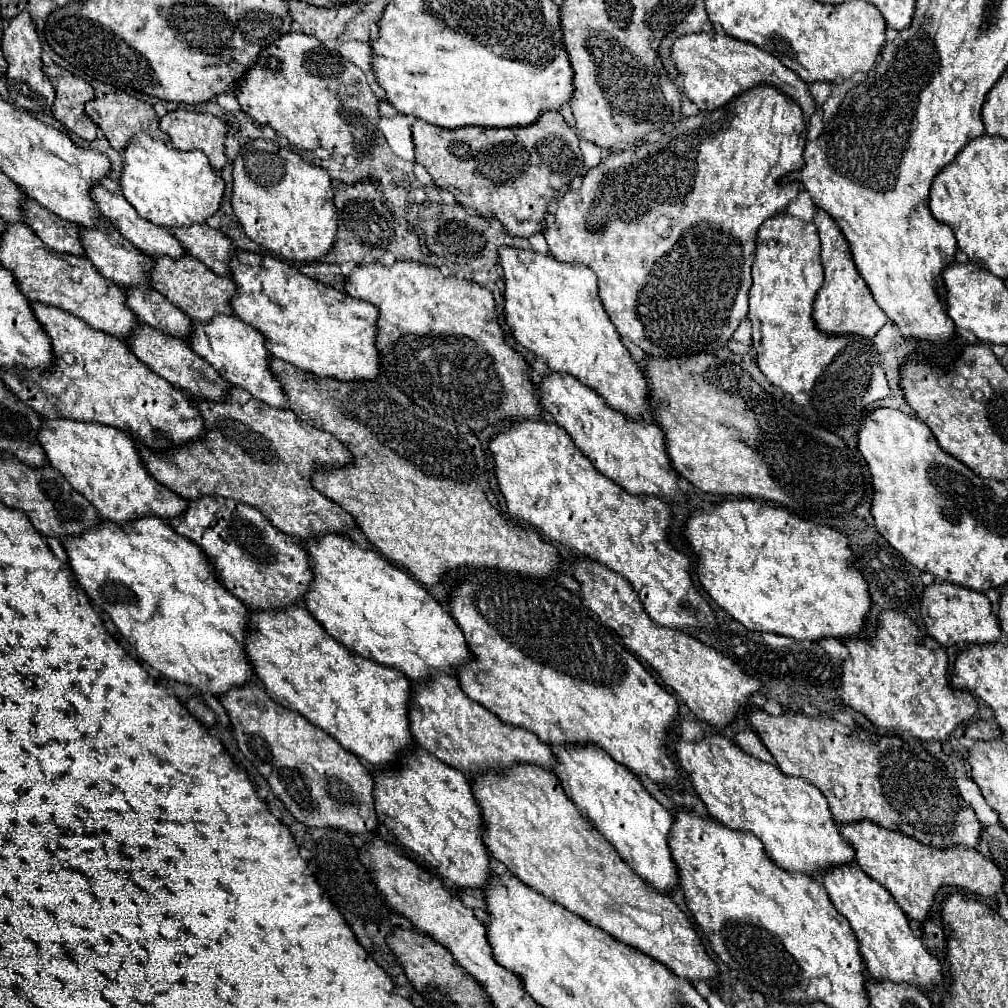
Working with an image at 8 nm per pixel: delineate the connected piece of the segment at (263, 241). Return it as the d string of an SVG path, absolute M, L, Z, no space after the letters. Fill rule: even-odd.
M252 140L236 154L232 176L232 210L252 242L296 262L318 260L330 250L336 236L336 212L326 170L304 162L290 148Z

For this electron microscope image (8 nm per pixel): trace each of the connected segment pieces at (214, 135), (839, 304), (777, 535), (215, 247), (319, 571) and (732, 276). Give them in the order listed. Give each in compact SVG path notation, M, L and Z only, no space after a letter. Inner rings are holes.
M178 108L160 118L160 130L170 136L176 150L202 150L214 170L220 172L224 168L224 138L228 134L228 124L220 118Z
M818 210L814 224L820 234L822 242L822 266L824 266L824 284L816 294L814 306L812 306L812 320L816 328L830 336L862 336L862 338L874 338L878 330L886 324L886 314L880 310L880 306L874 302L870 290L866 288L866 282L858 274L854 260L850 258L850 248L840 232L840 228L834 224L834 220Z
M734 498L734 500L722 500L720 504L716 504L712 510L694 510L690 514L690 518L686 520L686 524L682 526L682 536L686 546L698 556L698 566L696 566L696 574L698 580L702 584L702 588L710 594L710 598L722 608L726 610L730 616L734 616L742 626L746 626L748 630L756 630L756 632L774 632L774 634L782 634L782 636L790 636L794 640L820 640L820 638L852 638L856 636L862 628L864 622L862 618L868 614L870 610L870 596L868 596L868 588L866 588L866 580L862 578L862 574L850 564L852 552L848 546L848 540L834 528L830 526L822 526L816 524L812 520L804 520L798 518L796 514L786 512L780 506L774 506L772 502L762 502L762 498Z
M194 224L170 228L170 234L182 244L188 256L200 260L218 276L230 276L230 272L226 272L226 260L236 246L220 230L210 228L208 224Z
M342 534L312 536L302 546L308 552L310 570L314 574L314 580L310 582L304 596L304 604L310 610L310 614L322 624L322 628L340 644L344 644L352 652L358 652L360 656L366 656L370 660L374 658L380 664L398 668L414 682L426 680L428 674L434 670L448 674L450 670L456 670L472 660L462 630L452 620L448 610L442 604L438 604L404 570L400 570L398 566L394 566L392 562L388 562L372 550L362 550L356 542Z
M772 84L754 86L740 96L732 98L730 104L714 112L698 112L696 116L682 116L678 124L666 124L664 134L660 138L668 140L666 152L610 152L606 160L602 160L596 168L590 168L582 178L582 186L578 190L568 190L558 198L558 210L550 226L542 230L550 252L560 262L582 262L592 268L598 276L598 290L602 306L614 324L620 336L630 338L638 348L642 348L648 356L682 356L682 354L698 354L698 352L714 352L718 346L724 346L740 320L748 314L748 290L752 286L750 266L754 262L754 242L756 232L764 220L780 214L786 206L798 196L800 184L788 182L780 184L778 180L790 172L796 172L804 166L804 144L806 144L806 122L802 108L794 104L794 100L782 94ZM670 146L680 146L678 152L670 152Z

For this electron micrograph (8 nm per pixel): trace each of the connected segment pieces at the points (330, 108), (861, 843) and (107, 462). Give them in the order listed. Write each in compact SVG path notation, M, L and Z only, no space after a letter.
M288 32L276 42L268 44L260 52L258 60L246 70L234 94L242 110L250 114L260 126L272 126L276 134L286 136L292 146L302 150L324 148L330 154L344 158L348 154L354 154L354 144L370 142L374 138L374 132L378 130L378 98L370 90L364 72L348 60L342 60L336 50L326 50L320 40L308 34Z
M860 820L852 824L838 824L844 840L854 848L856 862L862 870L872 876L878 884L882 884L896 900L896 904L904 910L904 914L912 920L922 922L932 906L934 894L942 886L958 886L968 892L976 892L986 898L994 898L998 890L1002 890L1002 874L992 860L978 856L974 848L964 846L946 846L934 848L926 844L918 844L914 838L892 832L876 826L874 822Z
M42 418L38 442L52 468L62 472L70 486L80 492L104 520L128 522L138 516L158 516L170 520L186 510L186 500L154 482L142 466L140 454L126 432L98 422L76 422L66 418Z

